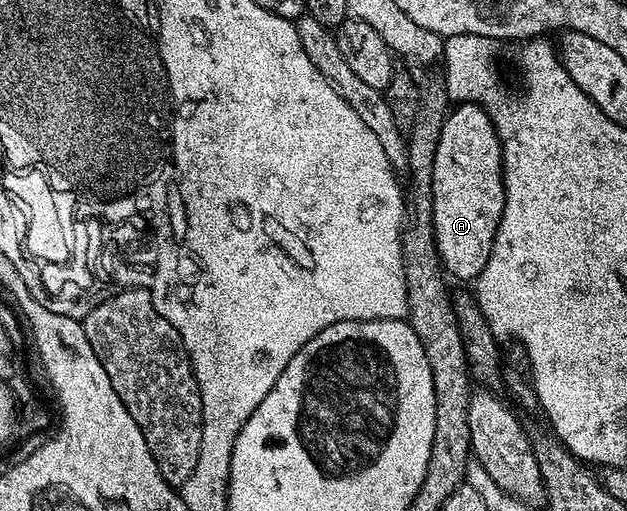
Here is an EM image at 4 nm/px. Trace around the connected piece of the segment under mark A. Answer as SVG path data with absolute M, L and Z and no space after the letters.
M476 102L455 105L446 115L444 128L440 132L440 144L436 144L436 164L432 164L432 212L434 239L443 271L451 279L459 278L462 282L477 280L484 264L488 264L496 228L504 212L504 180L502 142L486 110Z

